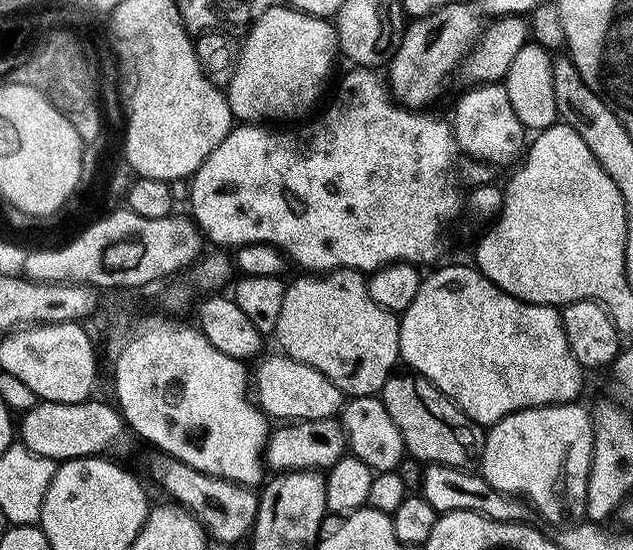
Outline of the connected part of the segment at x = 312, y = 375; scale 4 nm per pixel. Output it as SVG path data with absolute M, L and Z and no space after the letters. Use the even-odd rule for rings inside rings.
M285 355L277 356L263 356L257 362L258 370L252 373L252 397L267 418L286 417L282 419L293 419L295 422L319 421L334 417L341 410L344 404L342 390L320 375L320 371Z

